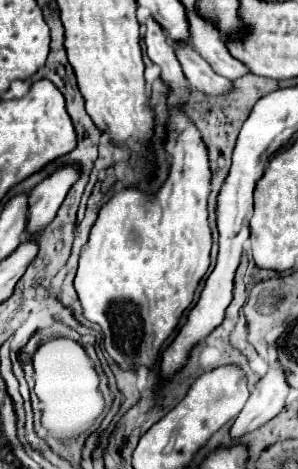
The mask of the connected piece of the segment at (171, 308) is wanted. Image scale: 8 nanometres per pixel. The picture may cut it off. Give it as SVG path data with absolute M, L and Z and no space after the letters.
M150 17L146 23L146 52L150 61L160 65L162 81L168 87L168 113L170 119L166 123L164 135L164 151L170 161L168 179L160 185L156 193L144 193L136 187L126 187L118 191L108 203L102 205L90 235L88 243L80 253L78 273L74 279L76 293L84 307L84 315L88 321L98 323L104 333L104 345L108 355L122 369L138 369L140 365L152 367L154 355L158 355L162 347L162 339L168 339L176 329L182 313L190 307L194 299L194 291L210 267L210 249L212 249L212 231L208 225L208 197L210 197L210 161L208 147L202 143L202 135L184 113L184 105L190 99L190 87L182 73L182 67L176 59L176 53L166 41L161 25Z

